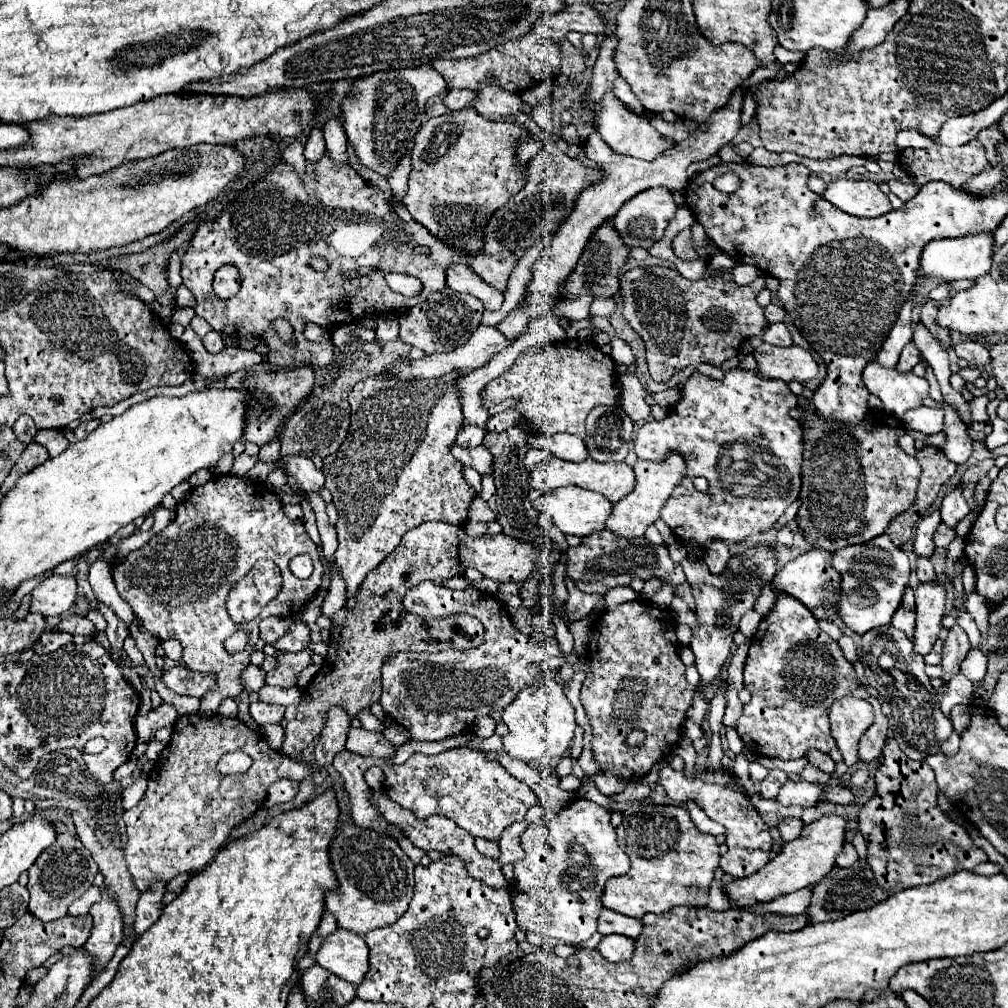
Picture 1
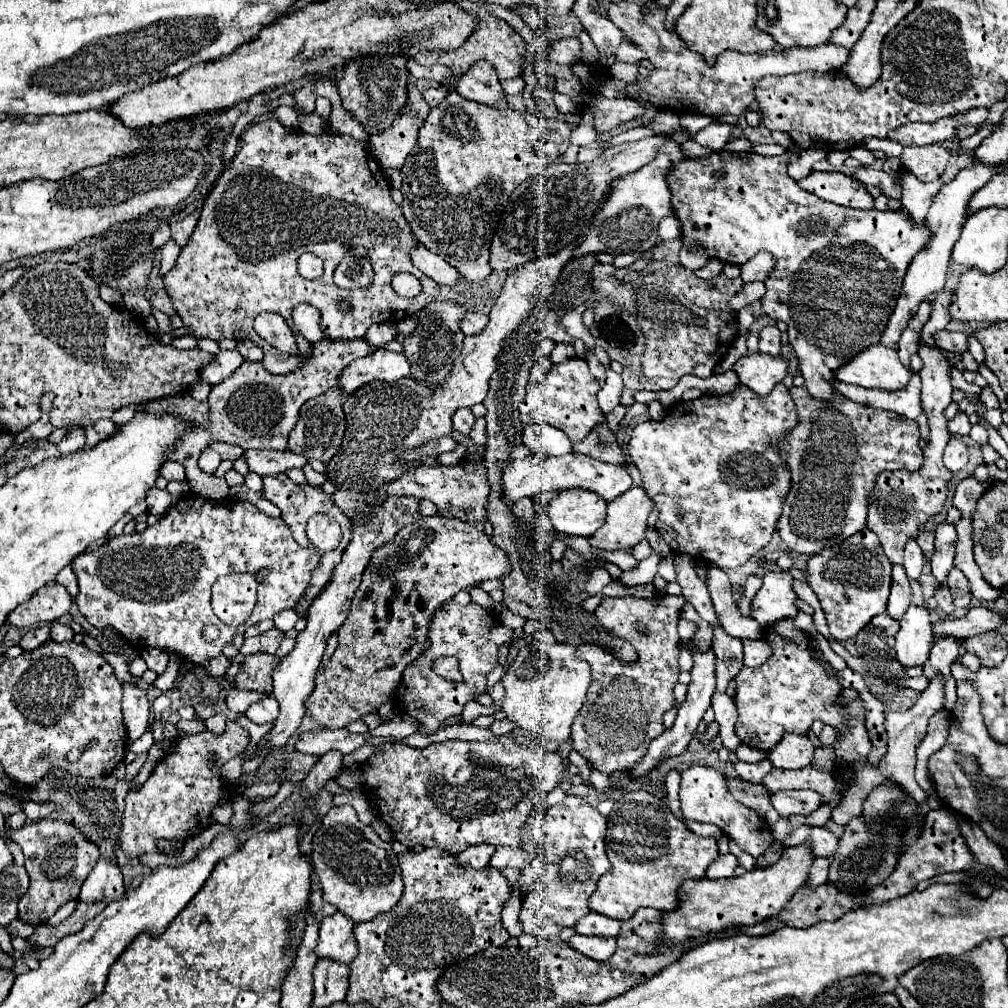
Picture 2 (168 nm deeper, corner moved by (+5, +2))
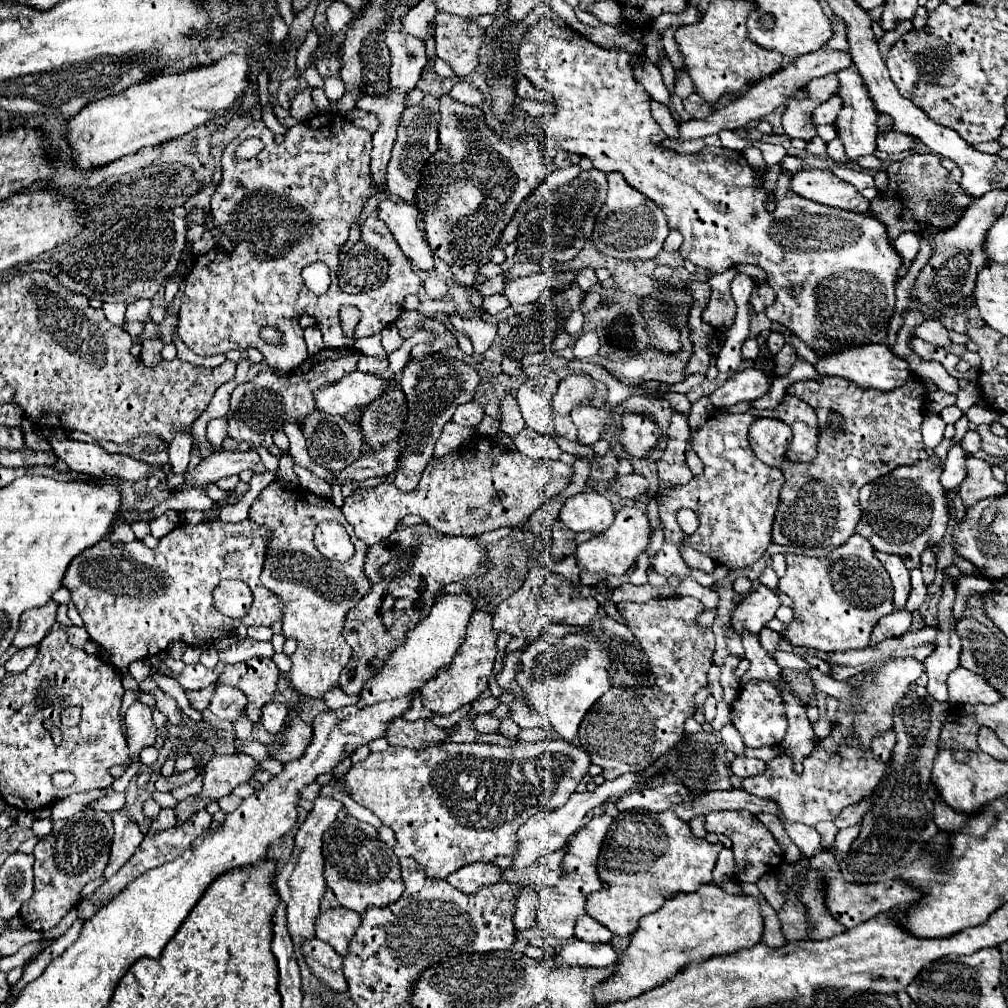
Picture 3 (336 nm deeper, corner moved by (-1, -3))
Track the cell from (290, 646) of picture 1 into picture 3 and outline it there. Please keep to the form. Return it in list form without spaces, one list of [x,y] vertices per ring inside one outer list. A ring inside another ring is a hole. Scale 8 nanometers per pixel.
[[[239,639],[239,643],[231,645],[227,651],[219,653],[219,659],[225,663],[239,663],[245,659],[253,659],[253,657],[273,657],[273,645],[271,641],[263,643],[263,641],[255,641],[255,639]]]

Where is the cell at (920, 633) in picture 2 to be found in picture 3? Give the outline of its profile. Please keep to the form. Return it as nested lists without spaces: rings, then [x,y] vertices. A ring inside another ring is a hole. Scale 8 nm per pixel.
[[[913,657],[891,659],[873,675],[867,673],[865,685],[857,687],[861,693],[861,705],[865,705],[865,709],[859,711],[841,703],[837,721],[833,723],[831,739],[819,741],[815,755],[803,763],[801,773],[795,773],[791,761],[779,755],[767,761],[767,771],[763,775],[755,779],[743,779],[743,789],[757,797],[777,799],[777,805],[789,823],[817,825],[819,821],[835,821],[847,805],[867,797],[879,783],[885,763],[879,763],[873,759],[873,755],[869,755],[871,739],[893,727],[891,707],[901,697],[905,697],[909,685],[915,683],[921,673],[925,673],[925,663]]]

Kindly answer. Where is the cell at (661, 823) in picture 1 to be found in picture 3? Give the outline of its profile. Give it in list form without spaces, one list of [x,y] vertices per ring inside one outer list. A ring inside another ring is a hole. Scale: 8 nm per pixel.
[[[631,809],[619,813],[605,837],[603,851],[599,853],[599,875],[603,875],[603,891],[591,893],[587,897],[587,915],[591,915],[595,921],[605,925],[607,929],[613,931],[613,935],[631,935],[639,927],[639,919],[643,915],[649,915],[665,903],[675,893],[689,893],[695,891],[697,885],[709,883],[711,881],[711,871],[715,867],[717,855],[723,849],[721,843],[709,843],[705,839],[697,839],[689,825],[681,821],[675,813],[665,811],[665,813],[651,813],[643,809]]]

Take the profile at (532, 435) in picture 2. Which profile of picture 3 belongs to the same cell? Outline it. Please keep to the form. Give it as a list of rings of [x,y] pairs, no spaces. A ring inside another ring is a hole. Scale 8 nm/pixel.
[[[523,429],[519,435],[515,435],[513,443],[519,449],[519,453],[531,459],[559,459],[561,455],[561,447],[553,437],[541,435],[531,429]]]

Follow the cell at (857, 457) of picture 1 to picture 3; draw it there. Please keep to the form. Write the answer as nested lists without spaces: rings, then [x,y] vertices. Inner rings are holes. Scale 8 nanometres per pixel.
[[[915,377],[907,387],[899,391],[871,391],[855,387],[855,383],[847,383],[847,379],[837,379],[835,389],[821,389],[817,391],[799,381],[787,389],[787,393],[803,399],[813,407],[819,419],[819,453],[815,461],[809,463],[793,463],[785,459],[787,447],[791,443],[791,429],[777,419],[757,419],[749,431],[749,443],[755,455],[771,465],[779,467],[785,475],[785,485],[781,491],[779,511],[773,523],[773,543],[779,545],[799,545],[799,547],[841,547],[857,529],[861,519],[859,507],[859,489],[873,479],[887,475],[889,471],[901,465],[915,465],[919,461],[919,451],[925,447],[921,437],[921,421],[923,421],[923,403],[927,391],[919,377]]]

